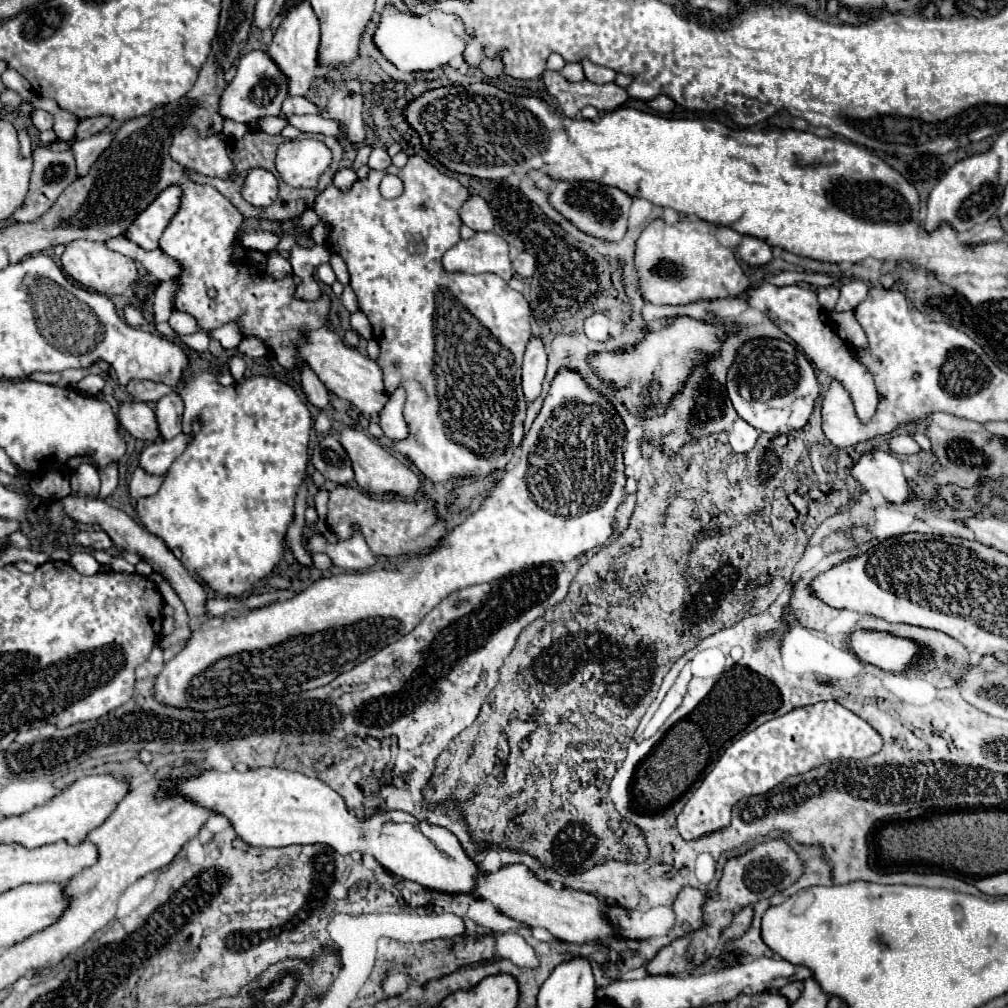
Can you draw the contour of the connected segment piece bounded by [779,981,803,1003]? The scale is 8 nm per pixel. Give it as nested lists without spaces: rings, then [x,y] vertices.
[[[793,981],[793,983],[785,985],[783,989],[779,989],[779,993],[783,993],[791,1003],[801,995],[801,991],[803,991],[803,981]]]

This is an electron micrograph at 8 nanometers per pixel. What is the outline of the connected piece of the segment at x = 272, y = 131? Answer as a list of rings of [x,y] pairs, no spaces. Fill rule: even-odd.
[[[265,117],[265,119],[259,119],[259,125],[265,133],[269,135],[279,135],[283,131],[283,127],[287,127],[287,119],[283,117]]]

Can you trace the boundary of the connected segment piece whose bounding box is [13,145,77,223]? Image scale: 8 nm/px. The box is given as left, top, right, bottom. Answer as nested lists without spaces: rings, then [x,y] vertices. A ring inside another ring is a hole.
[[[47,145],[35,147],[29,193],[23,207],[13,213],[13,219],[21,223],[35,223],[35,219],[41,219],[51,209],[51,203],[55,203],[55,199],[65,191],[65,187],[71,185],[75,179],[77,179],[75,159],[71,151],[51,151]]]

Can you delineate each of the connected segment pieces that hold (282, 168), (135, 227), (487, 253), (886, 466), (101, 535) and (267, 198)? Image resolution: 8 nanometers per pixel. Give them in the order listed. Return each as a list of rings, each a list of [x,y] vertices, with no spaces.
[[[312,139],[288,140],[277,149],[277,171],[291,187],[314,188],[322,172],[332,163],[327,146]]]
[[[171,185],[169,189],[165,189],[127,229],[125,237],[131,239],[133,243],[141,245],[143,249],[155,249],[159,247],[159,237],[163,233],[163,229],[167,227],[167,223],[171,221],[171,217],[175,215],[177,207],[179,207],[179,197],[181,197],[181,189],[179,185]]]
[[[475,233],[471,239],[459,241],[443,255],[443,267],[461,273],[491,271],[505,281],[513,277],[507,243],[497,233]]]
[[[879,449],[863,453],[851,465],[851,475],[861,483],[863,489],[877,489],[889,503],[903,503],[909,497],[909,487],[901,471],[901,463],[891,453]]]
[[[79,531],[75,535],[75,541],[83,547],[103,549],[103,551],[111,551],[115,547],[115,543],[111,541],[111,537],[105,531]]]
[[[251,169],[243,181],[241,195],[253,207],[269,207],[279,197],[279,181],[267,169]]]

